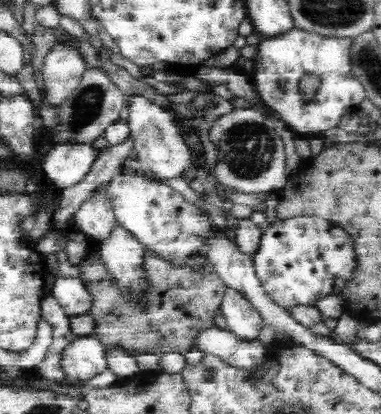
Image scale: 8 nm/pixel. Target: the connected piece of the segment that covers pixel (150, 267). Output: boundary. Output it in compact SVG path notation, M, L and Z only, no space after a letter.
M89 251L79 265L80 278L93 297L93 306L87 314L96 321L95 336L106 348L124 346L135 358L143 353L161 356L171 350L185 355L193 349L194 334L199 332L199 328L214 324L215 312L220 308L226 289L225 283L203 256L195 256L185 264L175 266L146 251L143 263L151 281L151 290L145 294L149 296L145 311L143 302L134 302L138 298L128 298L116 290L98 252Z

